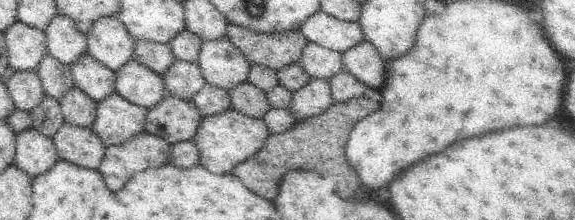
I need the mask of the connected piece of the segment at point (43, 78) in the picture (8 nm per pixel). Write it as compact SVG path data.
M46 54L46 56L42 58L37 72L45 96L50 96L50 98L58 101L74 84L71 66L60 64L60 62L54 59L54 56L50 56L50 54Z

